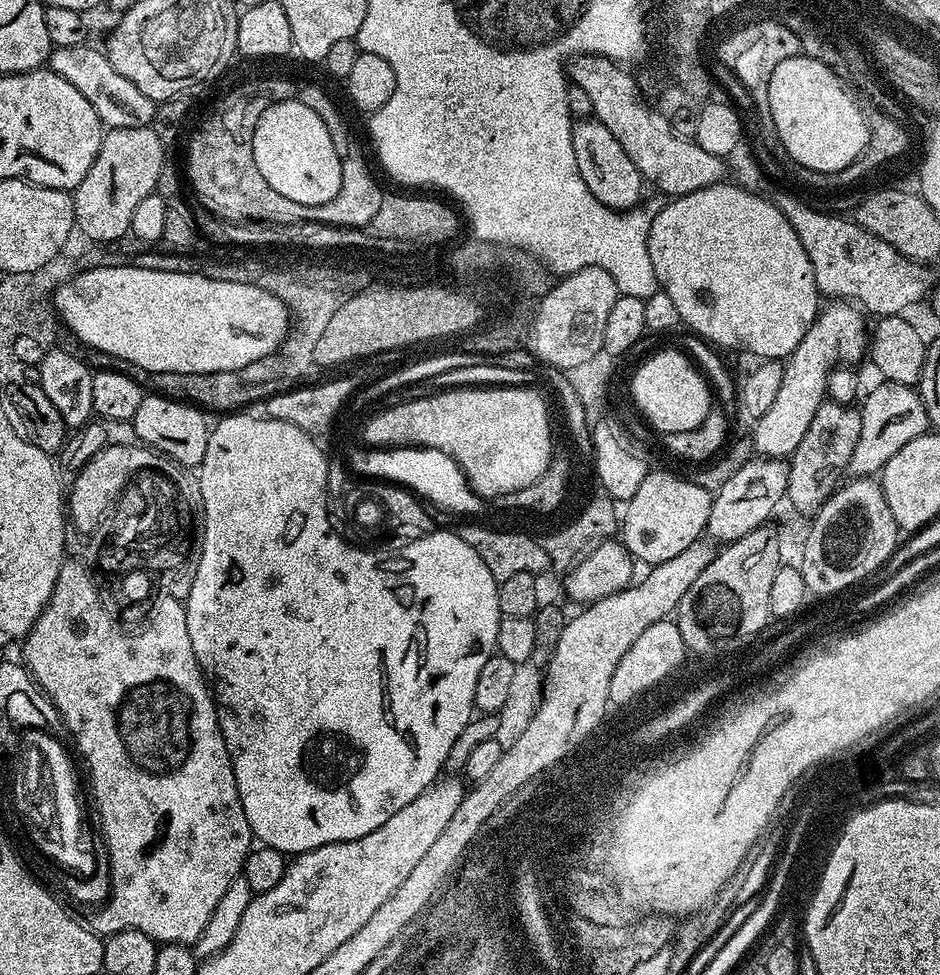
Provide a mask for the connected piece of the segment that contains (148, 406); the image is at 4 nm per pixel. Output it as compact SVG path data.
M148 394L145 395L142 406L138 406L138 414L134 414L131 422L141 445L171 458L175 463L177 460L178 463L195 469L206 454L210 420L195 404L184 404L169 396Z

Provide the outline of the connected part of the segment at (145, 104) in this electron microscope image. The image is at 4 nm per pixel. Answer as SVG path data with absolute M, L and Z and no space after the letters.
M87 43L70 48L55 48L49 56L48 68L70 82L94 106L105 127L144 128L151 125L157 103L142 94L128 78L118 74L101 49L99 51Z

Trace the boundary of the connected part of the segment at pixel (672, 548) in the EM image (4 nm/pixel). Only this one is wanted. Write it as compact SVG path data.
M649 471L638 486L638 494L627 501L622 512L622 543L637 561L645 560L651 566L666 562L666 558L678 558L686 546L705 535L710 518L713 493L707 492L692 480L683 480L672 472Z

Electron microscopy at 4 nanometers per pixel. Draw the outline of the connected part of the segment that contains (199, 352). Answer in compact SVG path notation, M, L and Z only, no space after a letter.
M131 266L91 268L68 280L58 295L65 326L89 344L89 349L134 362L151 372L237 372L275 352L290 331L288 306L274 294L256 285L218 281L199 272L155 272Z

